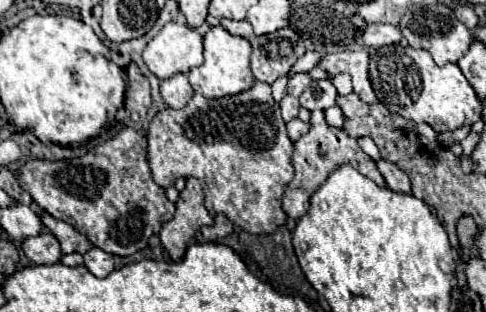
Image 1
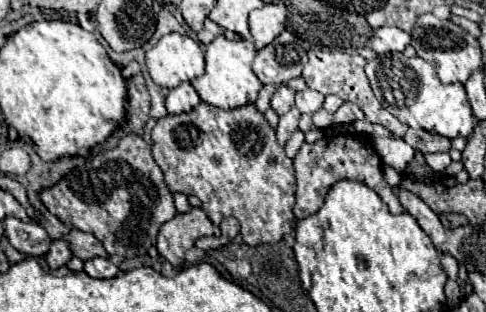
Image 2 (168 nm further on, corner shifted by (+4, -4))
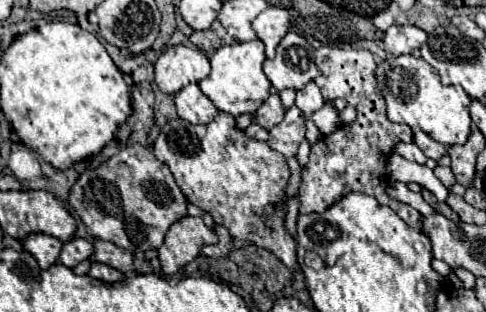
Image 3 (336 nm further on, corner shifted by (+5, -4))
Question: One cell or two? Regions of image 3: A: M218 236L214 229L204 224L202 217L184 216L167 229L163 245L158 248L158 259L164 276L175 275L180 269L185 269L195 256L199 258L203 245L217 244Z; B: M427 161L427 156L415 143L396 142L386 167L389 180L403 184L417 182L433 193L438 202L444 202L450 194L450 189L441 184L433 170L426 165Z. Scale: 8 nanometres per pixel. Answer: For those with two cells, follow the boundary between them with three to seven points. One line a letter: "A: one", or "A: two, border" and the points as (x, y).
A: one
B: two, border (392, 154), (397, 153), (406, 159), (425, 165)

